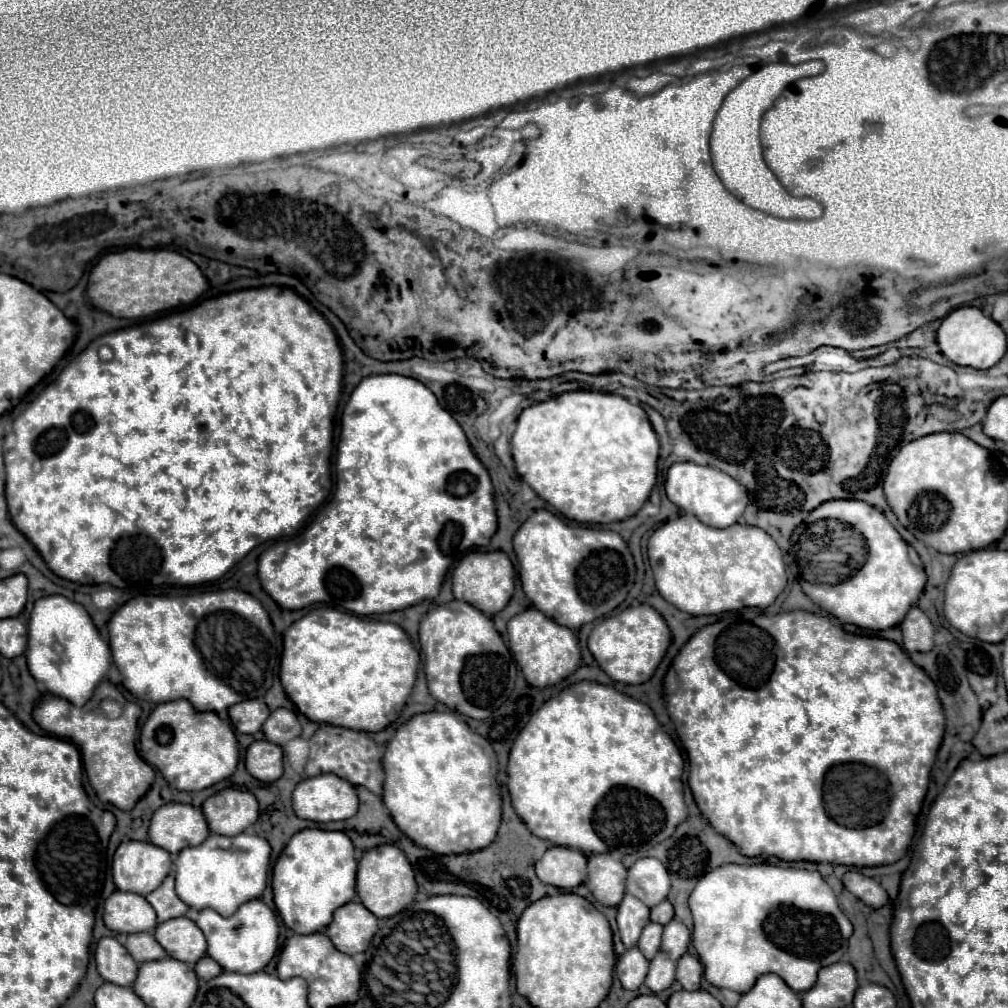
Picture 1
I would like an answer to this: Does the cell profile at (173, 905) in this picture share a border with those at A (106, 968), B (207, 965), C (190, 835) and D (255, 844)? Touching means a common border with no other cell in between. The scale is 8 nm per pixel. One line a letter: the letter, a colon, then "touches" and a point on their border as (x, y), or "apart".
A: apart
B: apart
C: apart
D: touches (177, 894)

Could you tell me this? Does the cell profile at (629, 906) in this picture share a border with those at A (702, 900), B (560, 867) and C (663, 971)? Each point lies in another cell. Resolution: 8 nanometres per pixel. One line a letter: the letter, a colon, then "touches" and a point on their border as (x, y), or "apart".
A: apart
B: apart
C: apart

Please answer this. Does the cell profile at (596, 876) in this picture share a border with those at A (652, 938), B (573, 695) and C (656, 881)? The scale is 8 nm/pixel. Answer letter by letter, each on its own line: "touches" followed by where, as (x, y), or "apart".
A: apart
B: touches (605, 852)
C: touches (626, 876)

